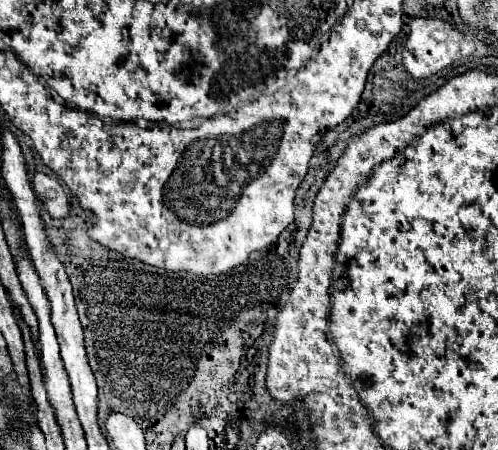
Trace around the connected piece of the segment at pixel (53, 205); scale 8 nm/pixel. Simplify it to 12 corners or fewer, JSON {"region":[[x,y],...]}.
{"region":[[46,174],[32,178],[32,190],[52,218],[66,218],[68,196]]}

